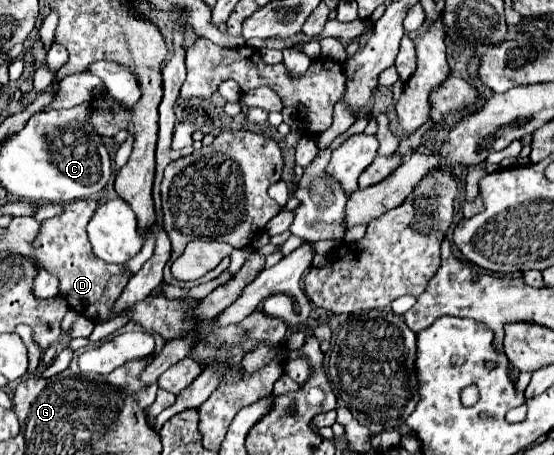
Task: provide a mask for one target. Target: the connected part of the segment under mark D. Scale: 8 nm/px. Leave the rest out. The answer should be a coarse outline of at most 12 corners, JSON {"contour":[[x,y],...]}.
{"contour":[[96,199],[44,221],[36,255],[76,313],[104,323],[128,283],[94,255]]}

